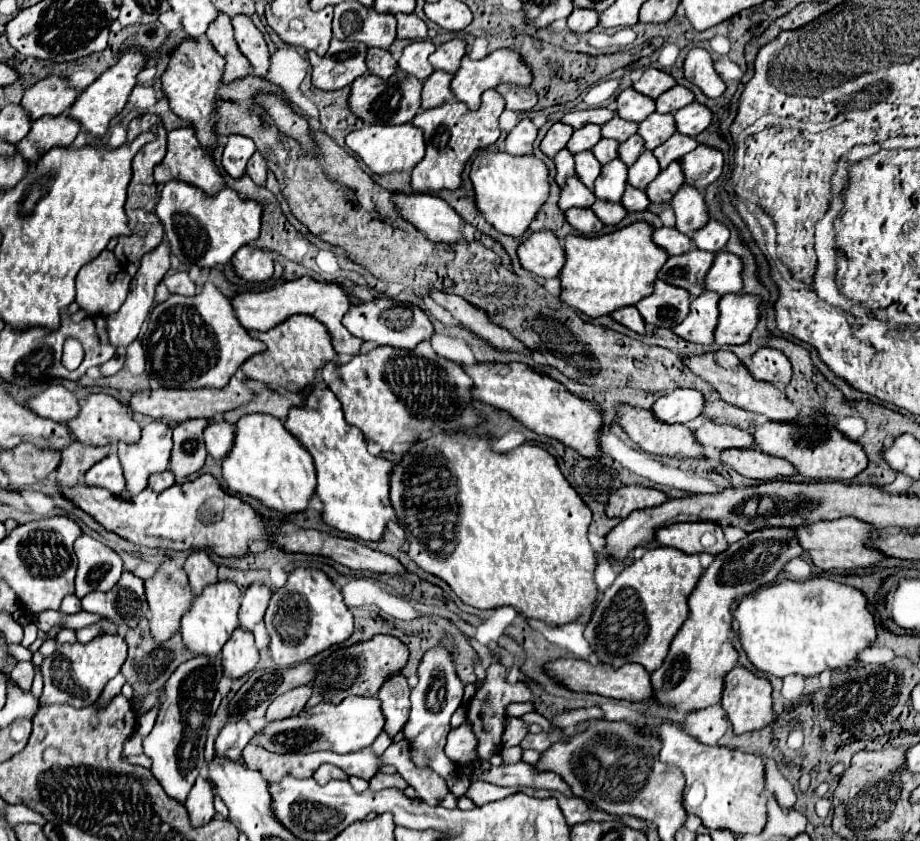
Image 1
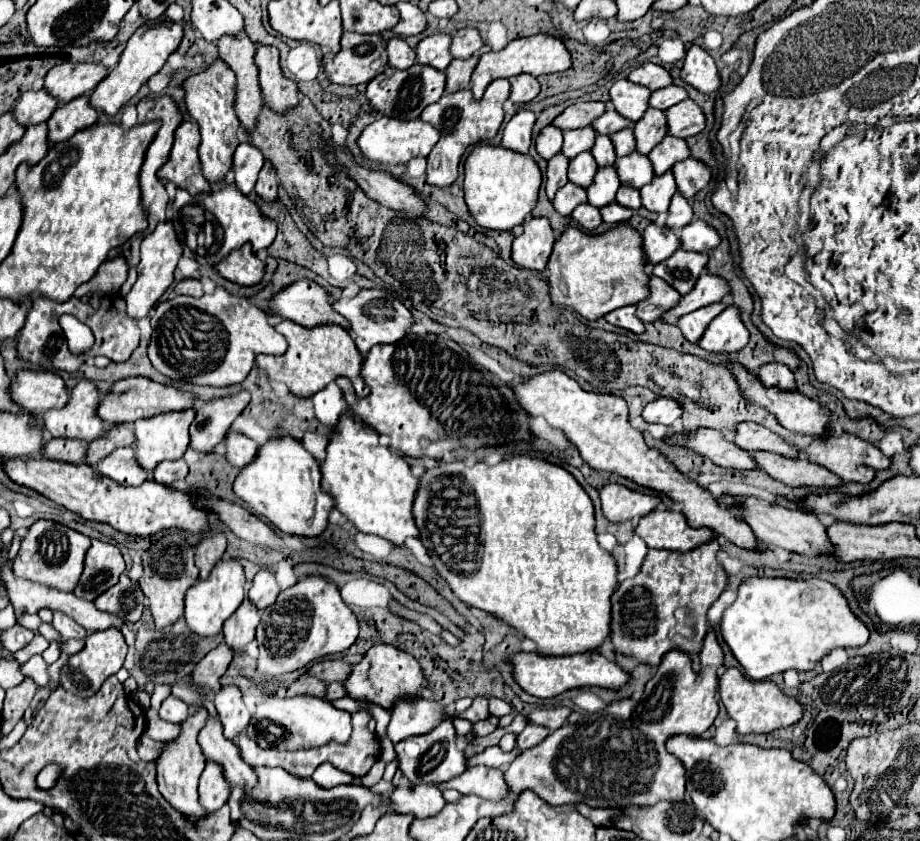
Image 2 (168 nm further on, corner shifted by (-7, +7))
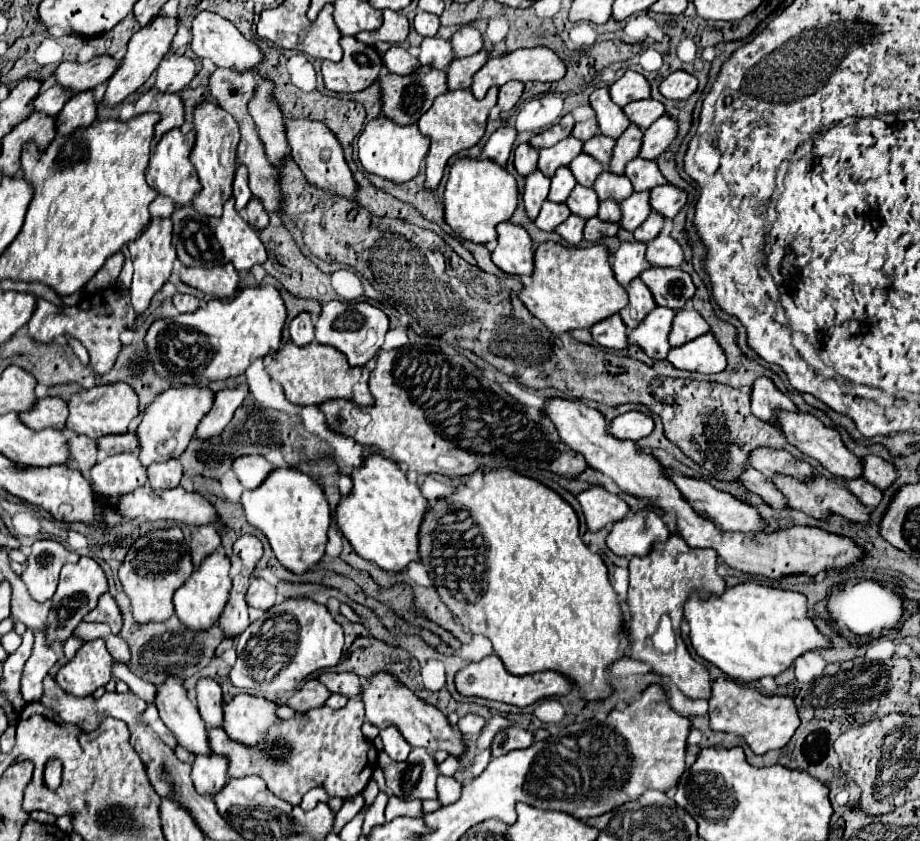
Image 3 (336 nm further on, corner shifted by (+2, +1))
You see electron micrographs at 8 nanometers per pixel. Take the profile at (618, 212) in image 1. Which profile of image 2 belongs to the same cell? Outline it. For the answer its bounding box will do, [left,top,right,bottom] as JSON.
[601,202,633,224]

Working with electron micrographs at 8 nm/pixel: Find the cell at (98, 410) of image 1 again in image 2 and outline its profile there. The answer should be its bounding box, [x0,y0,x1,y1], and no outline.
[43,380,113,442]

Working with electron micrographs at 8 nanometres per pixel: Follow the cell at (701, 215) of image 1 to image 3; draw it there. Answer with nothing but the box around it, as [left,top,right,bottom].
[634,212,666,242]

